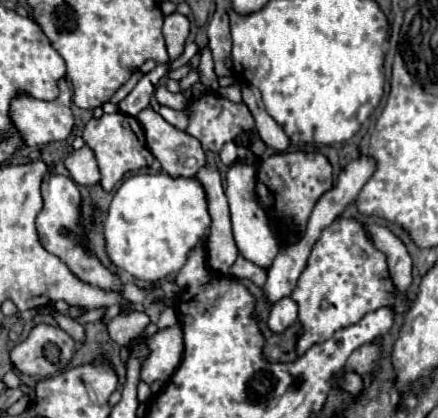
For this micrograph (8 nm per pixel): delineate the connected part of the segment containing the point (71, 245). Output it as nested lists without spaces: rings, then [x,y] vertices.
[[[47,175],[41,185],[41,195],[43,195],[43,209],[37,215],[37,233],[41,245],[57,255],[61,261],[67,263],[67,267],[83,281],[101,289],[119,289],[119,279],[95,257],[91,257],[83,249],[83,231],[79,227],[79,203],[81,195],[77,191],[77,185],[73,183],[71,177],[65,175]]]

